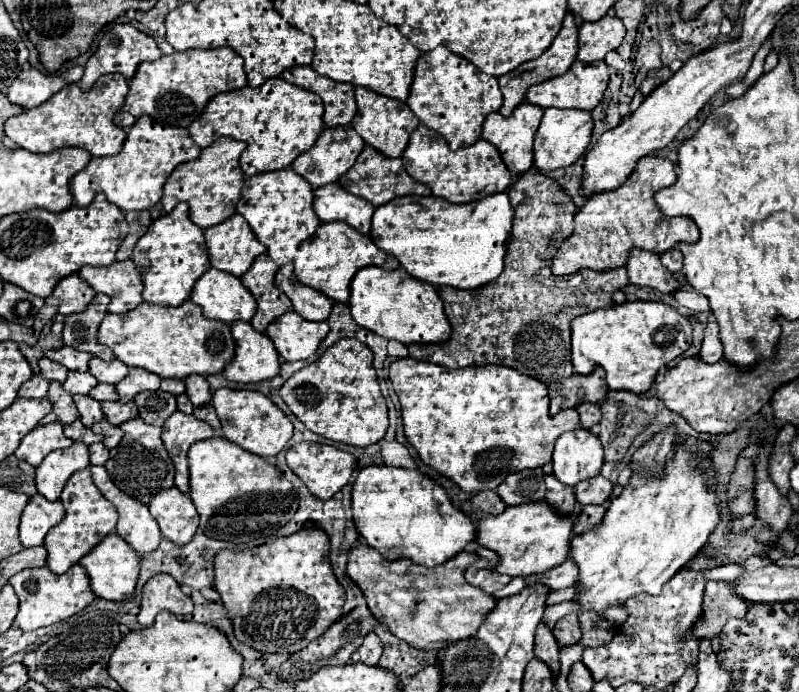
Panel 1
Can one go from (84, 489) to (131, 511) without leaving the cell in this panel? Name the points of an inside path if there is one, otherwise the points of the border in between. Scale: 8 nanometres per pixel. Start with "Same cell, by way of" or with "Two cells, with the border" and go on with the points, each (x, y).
Two cells, with the border (89, 468), (91, 481), (94, 481), (96, 488), (100, 490), (117, 510), (119, 518), (115, 533)

